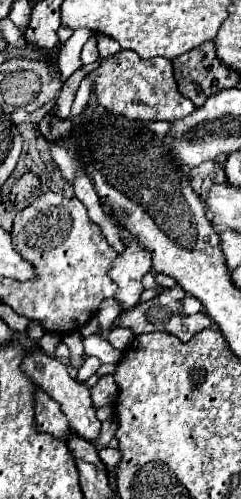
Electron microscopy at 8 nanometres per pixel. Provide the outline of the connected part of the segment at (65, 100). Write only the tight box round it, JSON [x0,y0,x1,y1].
[55,60,101,120]

